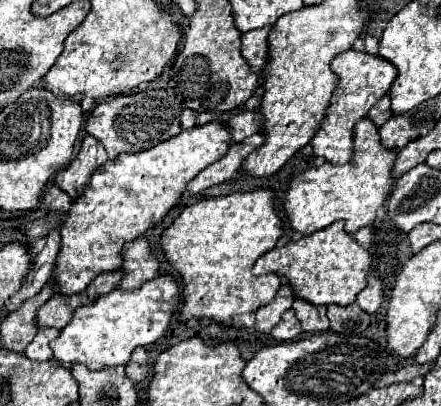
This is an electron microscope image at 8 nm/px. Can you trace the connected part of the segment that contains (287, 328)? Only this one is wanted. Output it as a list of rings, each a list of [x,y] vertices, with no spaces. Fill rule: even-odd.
[[[290,309],[290,311],[286,311],[286,313],[282,315],[280,323],[272,329],[270,335],[272,335],[276,341],[294,341],[300,333],[302,333],[302,327],[300,327],[294,311]]]

